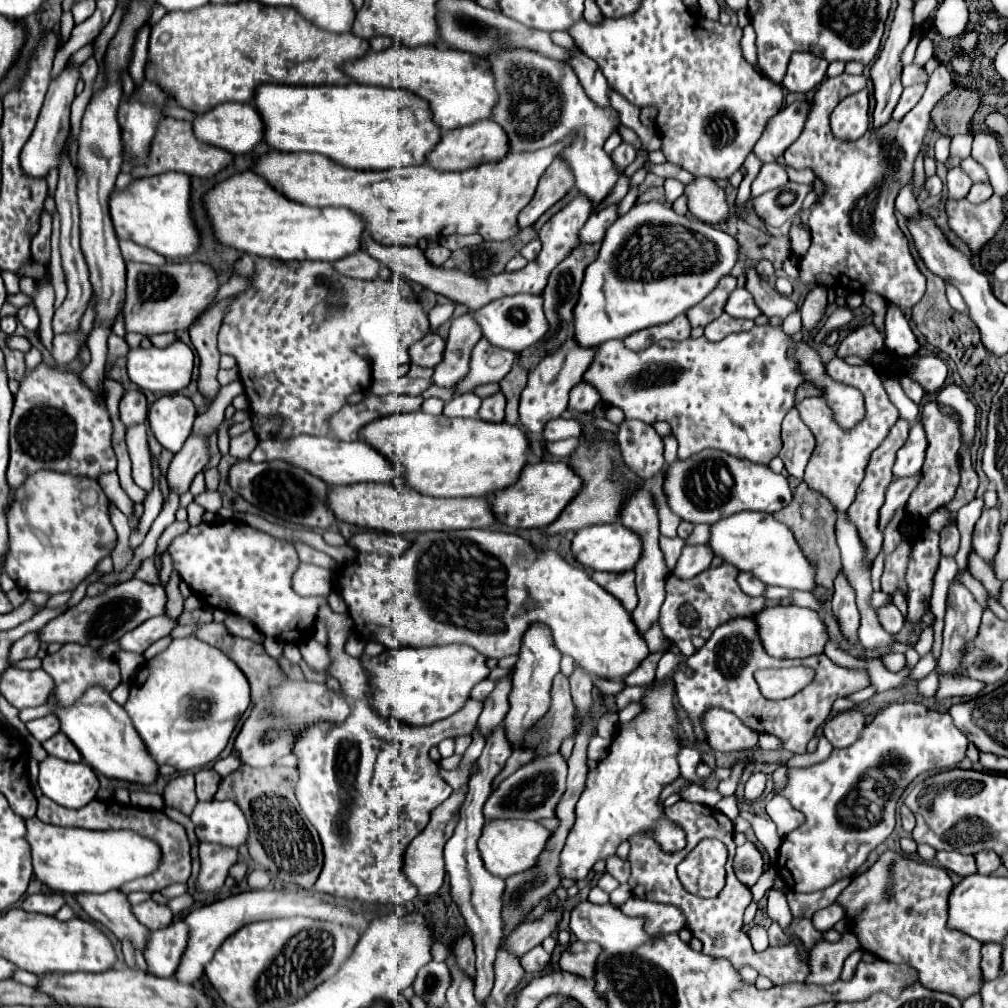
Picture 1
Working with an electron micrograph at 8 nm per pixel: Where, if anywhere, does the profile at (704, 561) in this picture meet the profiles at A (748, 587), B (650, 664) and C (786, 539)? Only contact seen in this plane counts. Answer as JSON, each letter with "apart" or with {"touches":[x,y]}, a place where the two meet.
{"A":"apart","B":"apart","C":{"touches":[710,548]}}

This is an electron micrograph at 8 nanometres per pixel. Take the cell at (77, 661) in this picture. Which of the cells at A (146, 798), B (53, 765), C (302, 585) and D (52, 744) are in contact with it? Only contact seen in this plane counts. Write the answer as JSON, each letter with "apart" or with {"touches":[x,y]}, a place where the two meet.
{"A":"apart","B":"apart","C":"apart","D":"apart"}

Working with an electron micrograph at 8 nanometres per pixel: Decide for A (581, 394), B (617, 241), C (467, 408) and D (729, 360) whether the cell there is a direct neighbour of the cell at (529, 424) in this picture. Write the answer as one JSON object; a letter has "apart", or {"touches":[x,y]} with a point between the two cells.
{"A":{"touches":[569,391]},"B":{"touches":[580,344]},"C":"apart","D":{"touches":[590,363]}}

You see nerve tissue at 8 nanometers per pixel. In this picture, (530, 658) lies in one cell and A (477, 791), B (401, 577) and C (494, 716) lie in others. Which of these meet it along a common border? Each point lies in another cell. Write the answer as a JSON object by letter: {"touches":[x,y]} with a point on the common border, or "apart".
{"A":{"touches":[506,737]},"B":{"touches":[550,633]},"C":{"touches":[508,698]}}

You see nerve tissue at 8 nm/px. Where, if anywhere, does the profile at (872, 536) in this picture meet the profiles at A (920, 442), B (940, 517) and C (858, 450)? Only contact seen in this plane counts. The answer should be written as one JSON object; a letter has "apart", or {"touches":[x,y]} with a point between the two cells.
{"A":{"touches":[898,450]},"B":"apart","C":{"touches":[868,462]}}

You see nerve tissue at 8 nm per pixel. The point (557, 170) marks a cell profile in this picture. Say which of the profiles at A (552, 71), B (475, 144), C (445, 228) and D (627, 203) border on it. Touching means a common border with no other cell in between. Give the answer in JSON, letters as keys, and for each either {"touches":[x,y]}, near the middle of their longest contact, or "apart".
{"A":{"touches":[570,167]},"B":"apart","C":{"touches":[532,197]},"D":"apart"}

